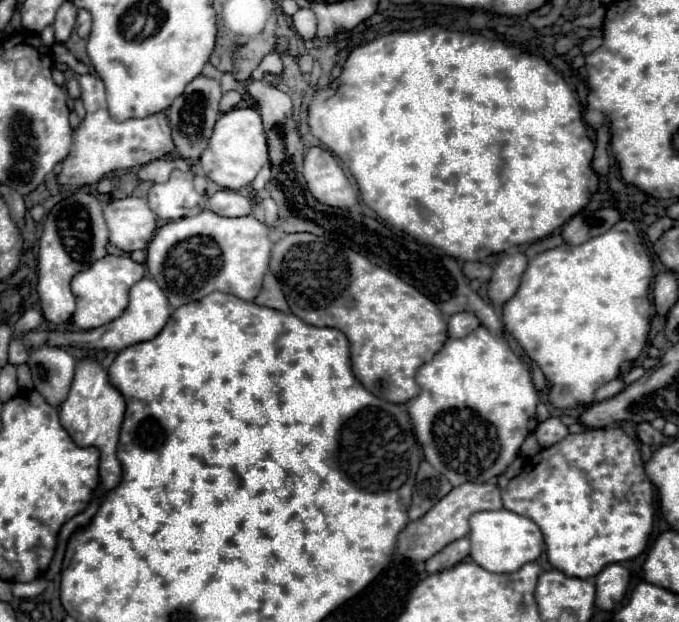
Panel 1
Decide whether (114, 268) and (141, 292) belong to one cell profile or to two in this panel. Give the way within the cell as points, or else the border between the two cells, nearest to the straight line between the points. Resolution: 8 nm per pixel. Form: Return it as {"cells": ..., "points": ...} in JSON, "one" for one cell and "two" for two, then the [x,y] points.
{"cells":"two","points":[[77,330],[97,329],[118,319],[129,303],[130,289],[146,275]]}

